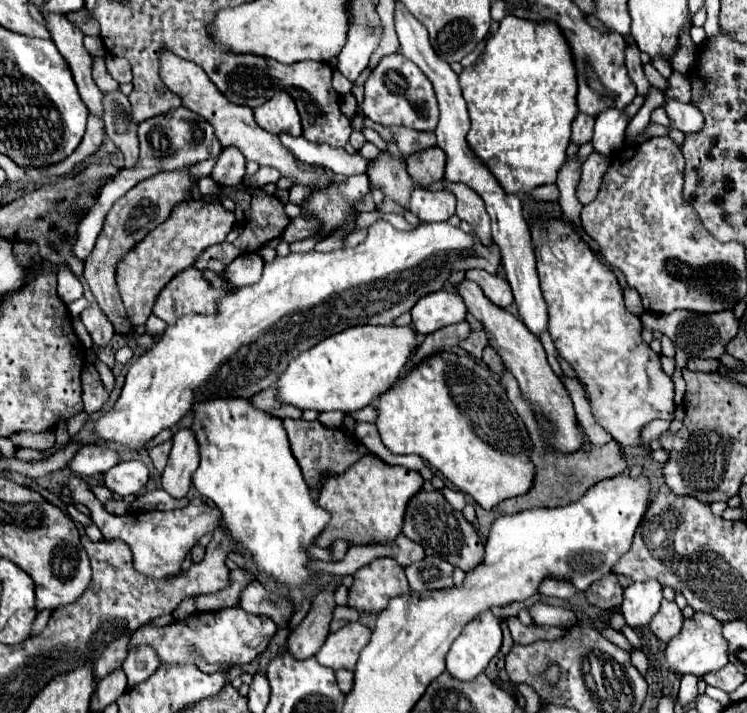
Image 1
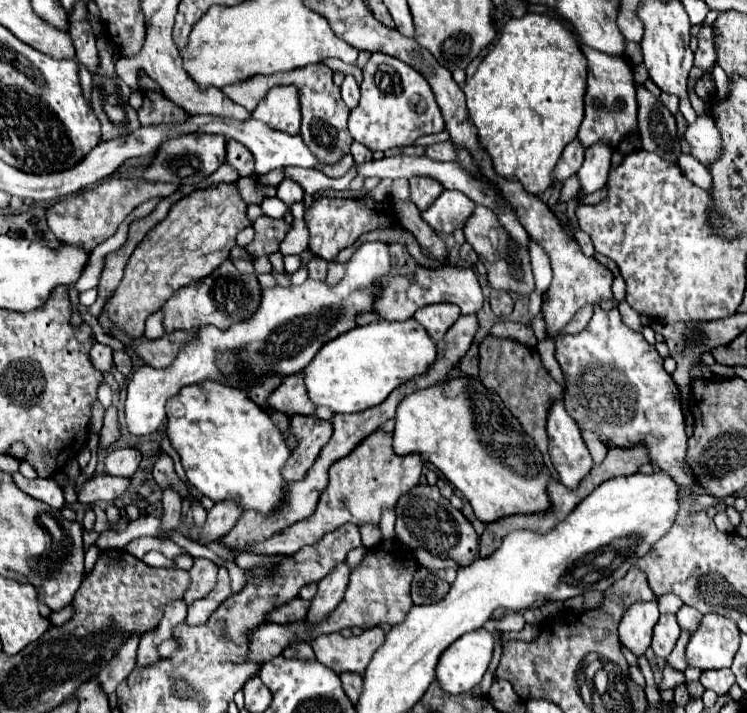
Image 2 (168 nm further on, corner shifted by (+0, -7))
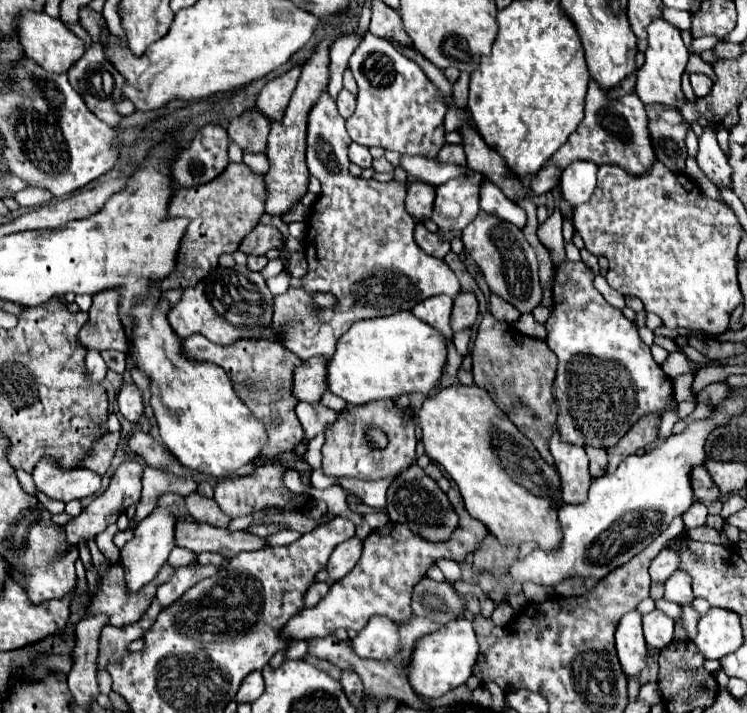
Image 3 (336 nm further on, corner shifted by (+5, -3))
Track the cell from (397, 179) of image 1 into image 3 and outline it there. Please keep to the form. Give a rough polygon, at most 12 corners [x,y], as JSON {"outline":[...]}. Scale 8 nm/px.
{"outline":[[415,225],[415,241],[427,255],[443,259],[449,241]]}

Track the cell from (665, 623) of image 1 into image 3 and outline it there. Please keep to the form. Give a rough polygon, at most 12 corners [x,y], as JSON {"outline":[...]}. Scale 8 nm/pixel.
{"outline":[[659,609],[643,617],[645,641],[663,649],[675,621]]}

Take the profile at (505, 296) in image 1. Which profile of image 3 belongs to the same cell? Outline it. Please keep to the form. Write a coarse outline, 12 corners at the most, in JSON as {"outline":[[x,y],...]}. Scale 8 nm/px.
{"outline":[[491,295],[489,311],[497,321],[513,323],[521,315],[505,299]]}

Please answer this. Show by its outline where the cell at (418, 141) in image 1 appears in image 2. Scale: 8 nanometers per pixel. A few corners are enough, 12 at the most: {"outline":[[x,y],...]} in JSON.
{"outline":[[450,141],[428,145],[424,155],[434,161],[452,161]]}

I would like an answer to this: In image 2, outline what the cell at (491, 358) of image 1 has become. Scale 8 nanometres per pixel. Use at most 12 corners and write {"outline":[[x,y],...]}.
{"outline":[[480,343],[478,379],[546,457],[546,411],[564,389],[534,349]]}

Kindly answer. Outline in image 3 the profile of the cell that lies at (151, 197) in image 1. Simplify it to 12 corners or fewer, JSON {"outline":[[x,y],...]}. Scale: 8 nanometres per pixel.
{"outline":[[271,339],[183,341],[191,359],[225,369],[267,429],[263,457],[305,437],[293,371],[303,361]]}

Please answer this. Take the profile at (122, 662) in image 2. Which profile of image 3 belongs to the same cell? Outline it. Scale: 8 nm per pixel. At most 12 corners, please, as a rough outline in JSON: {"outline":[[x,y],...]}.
{"outline":[[157,597],[129,627],[105,625],[99,639],[99,669],[127,655],[127,645],[155,623]]}

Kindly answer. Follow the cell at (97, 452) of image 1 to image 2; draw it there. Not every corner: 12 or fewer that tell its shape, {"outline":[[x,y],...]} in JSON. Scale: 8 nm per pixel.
{"outline":[[134,447],[108,453],[108,475],[132,477],[140,463]]}

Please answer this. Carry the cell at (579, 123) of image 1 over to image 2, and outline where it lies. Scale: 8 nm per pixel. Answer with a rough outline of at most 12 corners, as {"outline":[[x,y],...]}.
{"outline":[[570,141],[554,169],[556,181],[566,181],[582,167],[584,151]]}

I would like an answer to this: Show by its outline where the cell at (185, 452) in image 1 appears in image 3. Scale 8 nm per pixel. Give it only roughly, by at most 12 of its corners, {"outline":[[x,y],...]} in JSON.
{"outline":[[155,509],[121,549],[129,593],[153,581],[175,547],[175,517]]}

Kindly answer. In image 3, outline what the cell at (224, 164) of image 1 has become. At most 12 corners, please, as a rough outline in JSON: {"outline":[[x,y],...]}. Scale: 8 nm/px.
{"outline":[[249,109],[227,123],[243,151],[265,151],[271,121]]}

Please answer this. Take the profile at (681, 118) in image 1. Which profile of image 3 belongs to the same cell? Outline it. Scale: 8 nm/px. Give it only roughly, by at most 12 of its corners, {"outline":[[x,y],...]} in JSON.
{"outline":[[705,127],[697,165],[721,189],[731,189],[731,167],[717,137]]}

